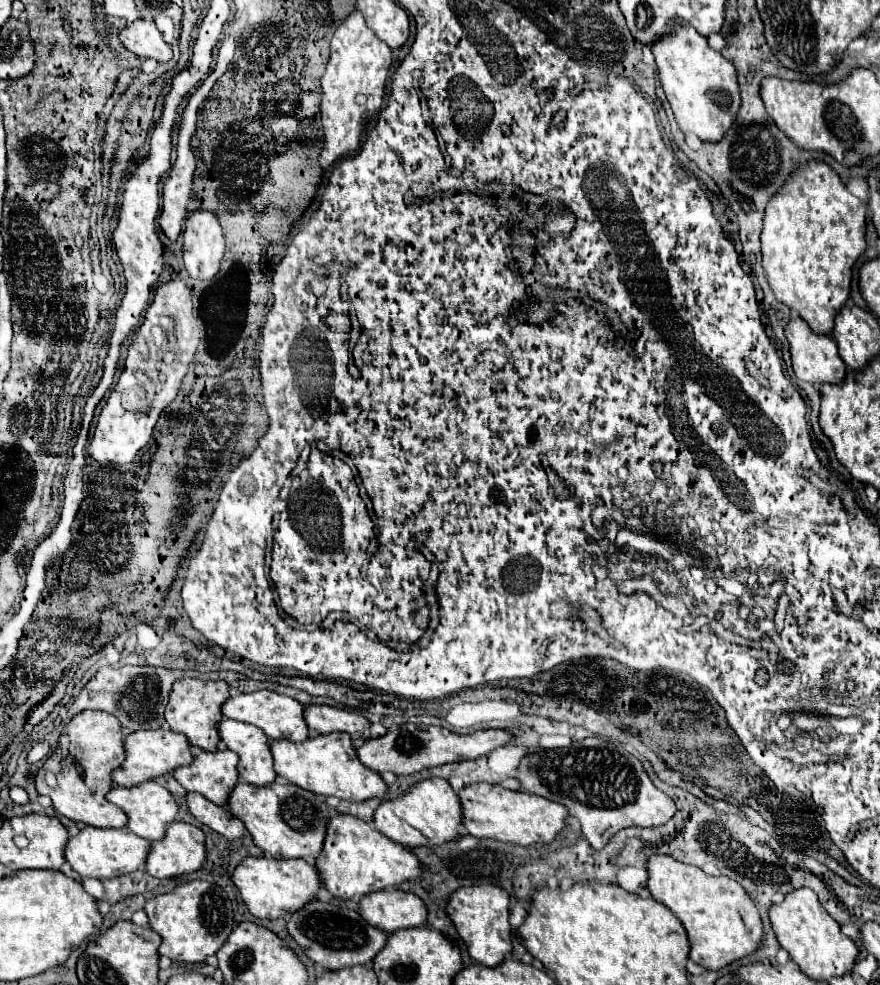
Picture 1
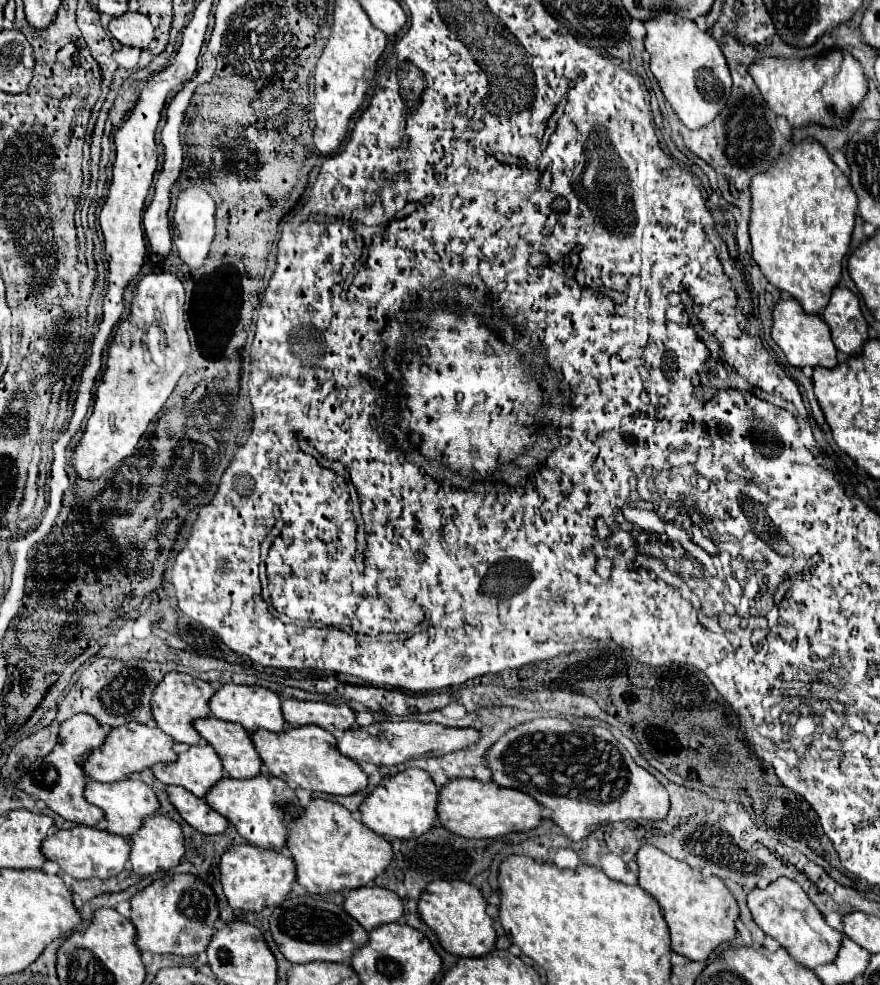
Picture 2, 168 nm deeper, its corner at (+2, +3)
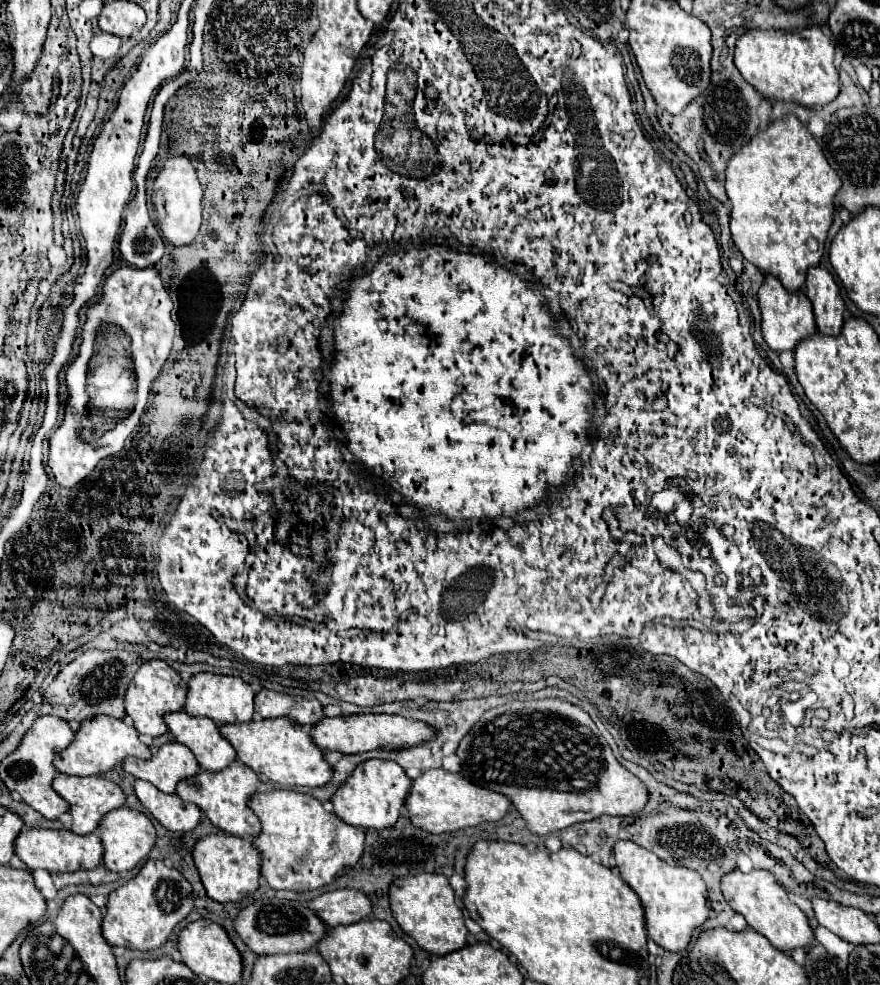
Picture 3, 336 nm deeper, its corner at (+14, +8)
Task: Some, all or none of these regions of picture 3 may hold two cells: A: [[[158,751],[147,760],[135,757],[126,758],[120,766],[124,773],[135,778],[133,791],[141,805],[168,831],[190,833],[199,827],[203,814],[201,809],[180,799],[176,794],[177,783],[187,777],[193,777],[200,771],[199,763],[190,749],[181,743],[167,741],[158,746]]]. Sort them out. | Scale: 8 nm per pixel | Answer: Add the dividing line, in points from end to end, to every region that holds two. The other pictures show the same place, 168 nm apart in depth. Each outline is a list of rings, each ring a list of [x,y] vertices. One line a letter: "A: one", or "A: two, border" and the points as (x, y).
A: two, border (135, 778), (148, 780), (163, 792), (175, 794)

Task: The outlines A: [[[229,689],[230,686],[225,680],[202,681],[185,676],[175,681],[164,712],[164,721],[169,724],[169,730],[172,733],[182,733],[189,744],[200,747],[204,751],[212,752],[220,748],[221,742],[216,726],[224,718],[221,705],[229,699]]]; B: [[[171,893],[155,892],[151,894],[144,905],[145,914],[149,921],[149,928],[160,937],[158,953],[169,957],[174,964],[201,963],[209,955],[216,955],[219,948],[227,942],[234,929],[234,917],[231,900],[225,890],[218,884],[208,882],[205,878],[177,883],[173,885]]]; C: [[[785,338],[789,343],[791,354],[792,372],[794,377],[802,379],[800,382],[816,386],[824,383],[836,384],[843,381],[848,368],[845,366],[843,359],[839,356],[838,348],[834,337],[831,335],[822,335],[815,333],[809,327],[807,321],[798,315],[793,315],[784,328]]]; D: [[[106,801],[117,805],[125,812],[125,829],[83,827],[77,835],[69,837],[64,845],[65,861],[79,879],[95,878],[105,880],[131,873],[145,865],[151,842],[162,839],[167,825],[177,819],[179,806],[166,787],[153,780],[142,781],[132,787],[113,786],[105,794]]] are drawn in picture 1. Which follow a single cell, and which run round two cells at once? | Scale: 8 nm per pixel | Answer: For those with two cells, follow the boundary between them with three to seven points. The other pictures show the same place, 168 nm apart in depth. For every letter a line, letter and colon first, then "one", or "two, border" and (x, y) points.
A: one
B: one
C: one
D: two, border (125, 830), (138, 836), (151, 841)

